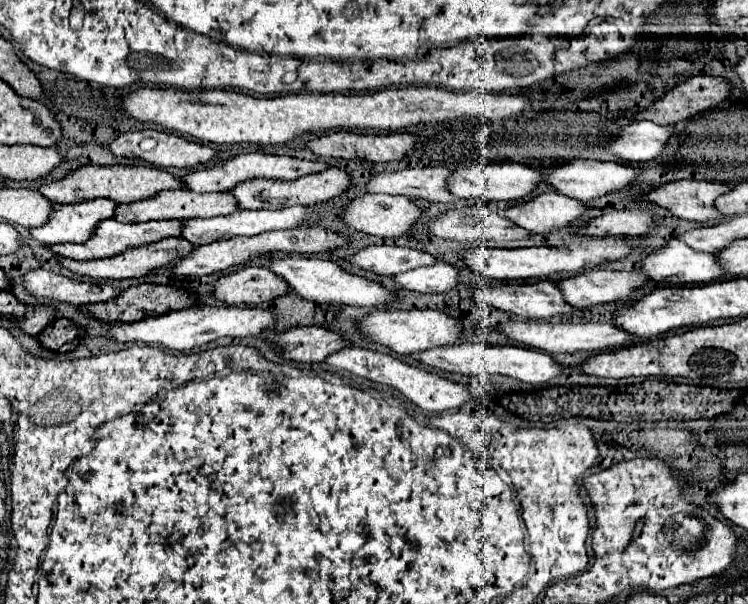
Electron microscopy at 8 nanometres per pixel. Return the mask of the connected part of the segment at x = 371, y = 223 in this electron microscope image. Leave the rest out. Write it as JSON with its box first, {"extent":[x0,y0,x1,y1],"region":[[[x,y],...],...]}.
{"extent":[340,195,424,237],"region":[[[362,195],[356,197],[340,215],[342,221],[354,227],[356,231],[364,231],[368,235],[378,235],[378,237],[402,237],[410,233],[410,229],[414,229],[422,213],[424,209],[404,195]]]}

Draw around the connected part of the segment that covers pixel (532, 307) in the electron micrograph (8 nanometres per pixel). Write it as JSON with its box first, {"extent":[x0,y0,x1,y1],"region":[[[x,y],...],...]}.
{"extent":[474,281,580,321],"region":[[[540,281],[540,283],[530,283],[530,285],[508,285],[508,283],[502,283],[502,285],[496,285],[494,289],[480,287],[480,289],[474,291],[474,301],[478,305],[490,305],[490,307],[496,307],[500,311],[514,313],[520,319],[534,319],[534,321],[550,319],[550,317],[556,317],[556,315],[568,315],[568,317],[580,315],[580,311],[576,307],[566,303],[560,287],[554,281]]]}

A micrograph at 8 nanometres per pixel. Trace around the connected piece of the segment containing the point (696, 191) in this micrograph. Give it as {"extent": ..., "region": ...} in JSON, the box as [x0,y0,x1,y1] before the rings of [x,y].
{"extent":[646,179,732,223],"region":[[[680,179],[666,183],[654,189],[646,201],[662,205],[672,211],[672,215],[704,223],[708,219],[722,219],[724,215],[716,209],[714,201],[732,191],[730,185],[724,183],[710,183],[710,181],[696,181],[696,179]]]}

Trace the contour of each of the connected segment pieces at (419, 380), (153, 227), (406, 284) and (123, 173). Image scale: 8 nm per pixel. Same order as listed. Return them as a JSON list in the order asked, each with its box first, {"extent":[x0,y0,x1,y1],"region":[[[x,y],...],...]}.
[{"extent":[326,347,474,413],"region":[[[348,347],[348,349],[342,349],[340,353],[334,353],[332,359],[328,359],[326,363],[332,365],[332,367],[338,367],[338,369],[346,369],[346,371],[350,371],[354,375],[360,375],[364,379],[370,379],[374,383],[390,385],[390,387],[398,389],[400,393],[404,393],[420,409],[430,411],[430,413],[438,413],[438,411],[446,411],[446,409],[458,409],[464,403],[470,403],[474,399],[474,393],[472,393],[470,385],[446,379],[438,373],[426,371],[424,367],[408,365],[408,363],[404,363],[404,361],[392,357],[392,355],[384,355],[384,353],[378,353],[378,351],[372,351],[372,349]]]},{"extent":[50,219,186,261],"region":[[[108,219],[108,221],[102,221],[100,229],[96,229],[96,237],[92,237],[92,241],[86,241],[86,243],[58,243],[58,245],[52,245],[50,249],[54,253],[62,255],[62,257],[70,257],[70,259],[76,259],[76,261],[92,261],[92,259],[116,257],[116,253],[124,253],[126,249],[150,245],[152,241],[162,241],[166,237],[180,237],[184,225],[186,225],[186,221],[178,221],[178,219],[146,221],[146,223],[130,223],[130,225]]]},{"extent":[394,261,460,293],"region":[[[438,261],[432,267],[420,267],[420,269],[412,269],[408,273],[396,275],[394,281],[402,289],[416,291],[416,293],[448,293],[458,287],[460,271],[450,263]]]},{"extent":[40,165,186,205],"region":[[[84,165],[76,171],[72,171],[66,179],[56,181],[52,185],[42,185],[40,193],[48,197],[52,203],[60,205],[72,205],[80,201],[92,201],[98,197],[112,199],[116,203],[134,203],[134,201],[144,201],[160,191],[166,189],[186,189],[184,183],[174,177],[168,171],[154,169],[154,167],[142,167],[142,165],[112,165],[112,167],[100,167],[100,165]]]}]

